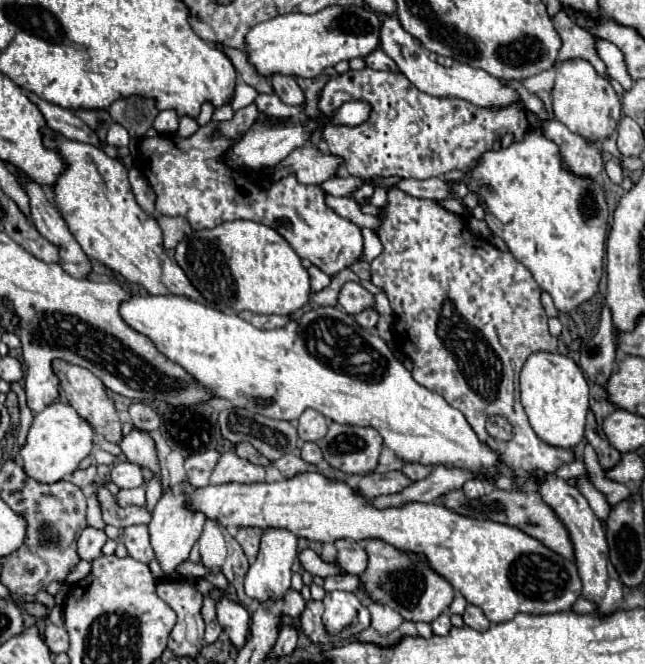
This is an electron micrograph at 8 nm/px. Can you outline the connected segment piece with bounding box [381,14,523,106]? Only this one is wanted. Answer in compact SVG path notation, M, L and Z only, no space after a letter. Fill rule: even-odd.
M387 14L383 28L381 28L381 50L397 64L399 72L421 92L427 92L431 96L451 96L451 98L463 98L475 106L507 106L513 102L521 102L519 94L507 86L501 84L499 78L487 74L485 70L473 68L469 64L453 64L451 68L441 66L439 62L431 60L427 52L415 42L415 38L405 32L397 20L395 14Z

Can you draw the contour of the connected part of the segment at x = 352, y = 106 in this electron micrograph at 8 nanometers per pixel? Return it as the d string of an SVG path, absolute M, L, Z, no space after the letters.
M347 102L343 104L335 114L333 122L335 124L345 124L345 126L357 126L369 118L369 104L365 102Z

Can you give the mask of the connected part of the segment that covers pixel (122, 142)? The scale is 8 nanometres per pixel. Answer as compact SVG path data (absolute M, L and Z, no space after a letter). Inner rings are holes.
M111 124L109 132L107 132L107 144L113 146L127 146L129 144L129 132L125 132L125 128L121 128L121 124Z

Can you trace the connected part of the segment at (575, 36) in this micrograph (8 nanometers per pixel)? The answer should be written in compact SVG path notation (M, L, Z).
M563 10L553 18L553 26L555 26L555 30L557 30L557 34L561 36L561 42L563 42L559 56L557 56L559 62L563 62L567 58L583 58L597 70L599 76L609 78L605 62L597 56L595 38L587 30L579 28Z

